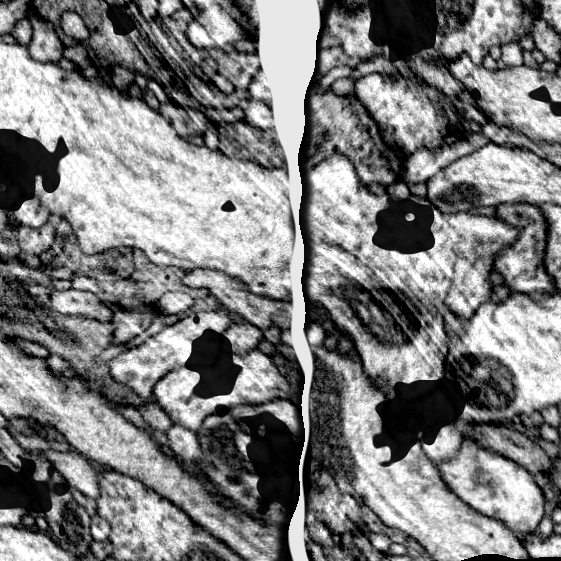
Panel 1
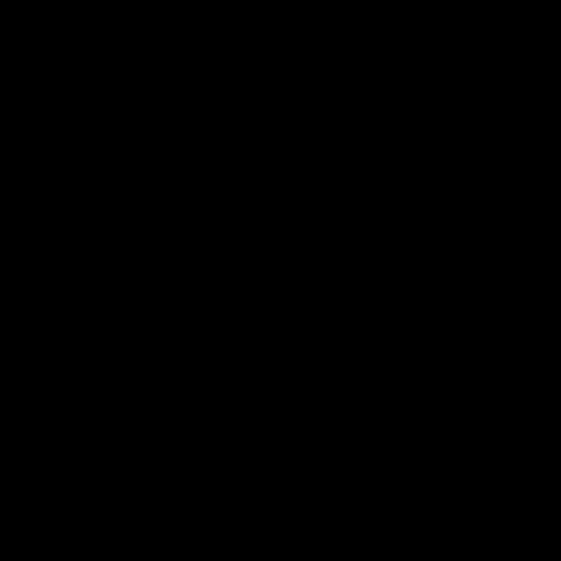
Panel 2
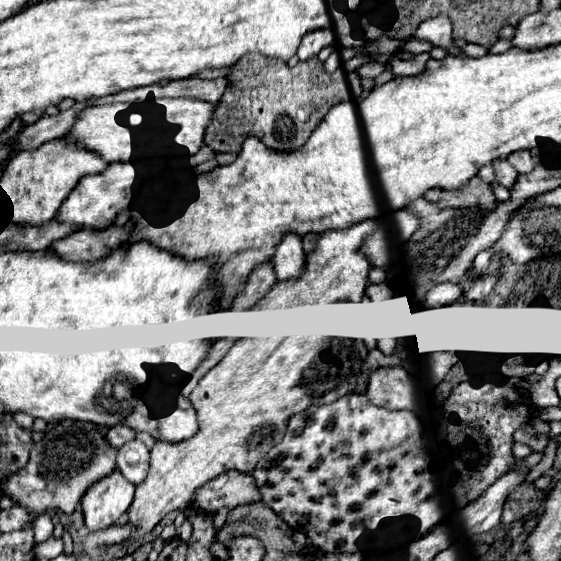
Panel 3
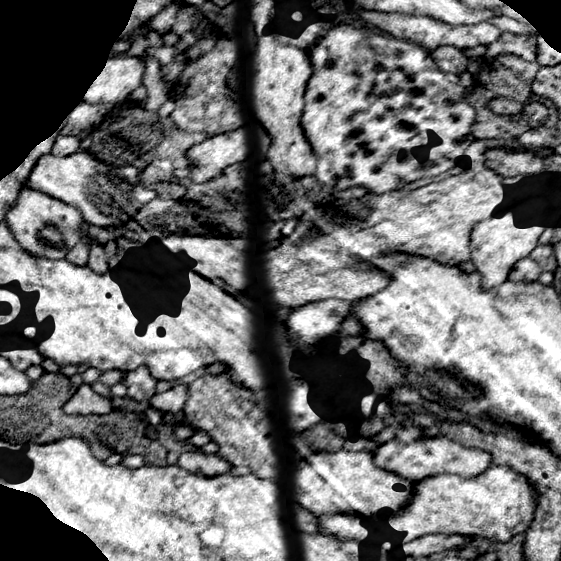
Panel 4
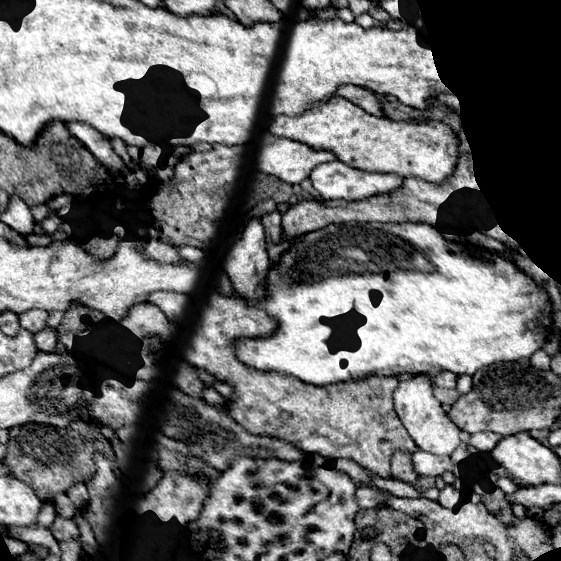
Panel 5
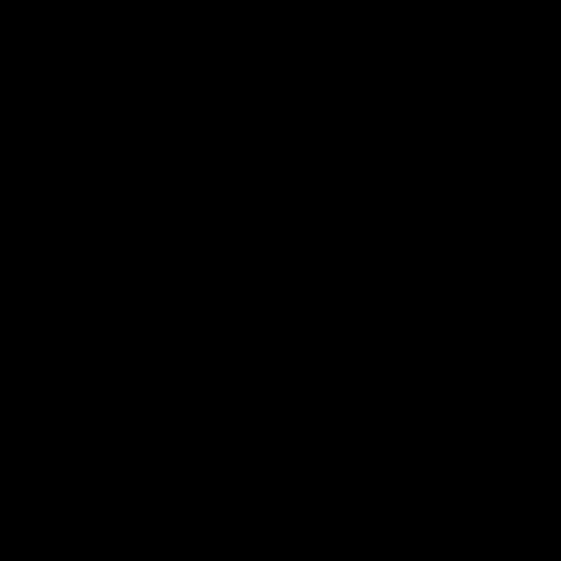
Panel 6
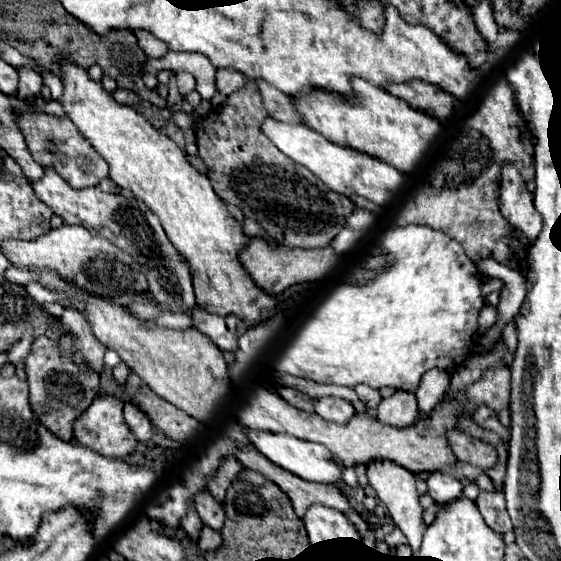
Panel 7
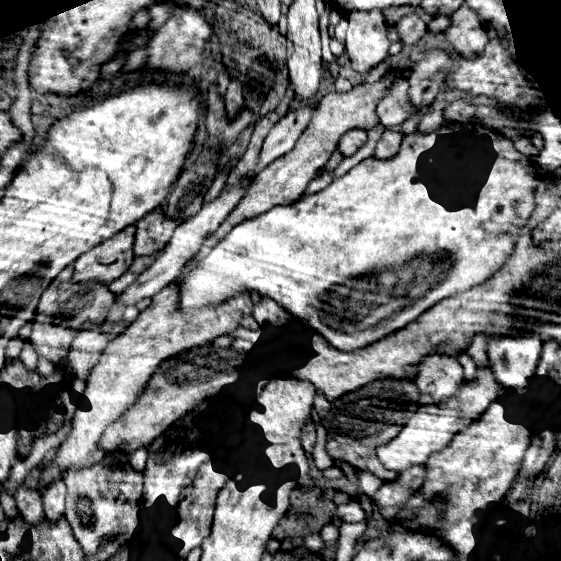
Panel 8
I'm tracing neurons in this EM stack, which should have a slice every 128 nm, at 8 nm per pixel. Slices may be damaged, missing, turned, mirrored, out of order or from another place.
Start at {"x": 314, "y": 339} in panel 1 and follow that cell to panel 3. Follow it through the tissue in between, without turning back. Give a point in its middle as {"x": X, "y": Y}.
{"x": 288, "y": 256}

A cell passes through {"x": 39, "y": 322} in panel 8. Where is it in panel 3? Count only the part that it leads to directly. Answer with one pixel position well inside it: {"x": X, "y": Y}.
{"x": 483, "y": 411}

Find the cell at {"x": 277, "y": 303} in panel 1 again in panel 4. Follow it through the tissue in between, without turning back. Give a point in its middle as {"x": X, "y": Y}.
{"x": 230, "y": 261}

